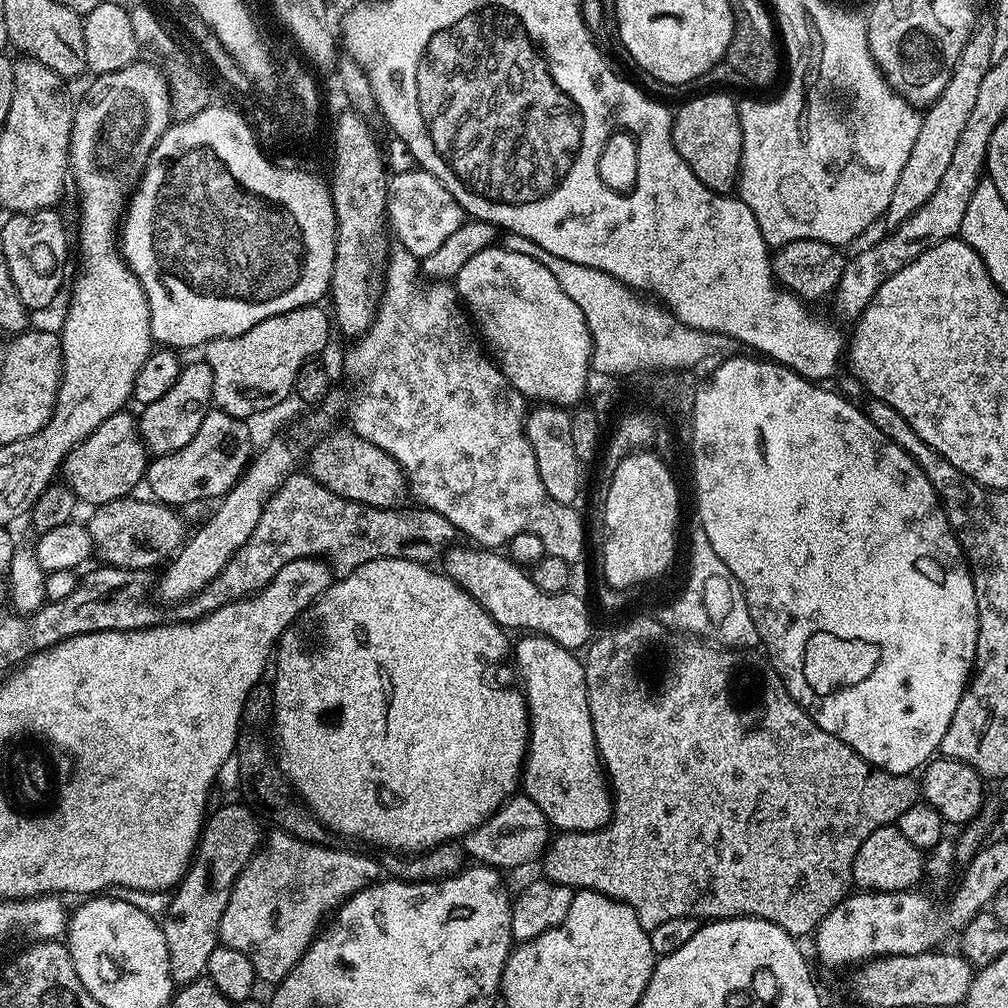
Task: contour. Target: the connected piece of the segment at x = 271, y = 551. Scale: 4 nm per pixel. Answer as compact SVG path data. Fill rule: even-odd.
M300 475L289 476L279 490L264 501L262 516L258 518L258 526L254 526L254 534L250 534L234 558L226 562L224 569L201 592L175 605L177 621L201 620L230 602L253 596L272 581L282 566L307 556L326 558L333 573L342 577L378 558L402 558L431 565L457 543L456 528L449 520L442 518L442 514L431 512L423 506L366 506L326 490L326 486L312 479L311 475Z

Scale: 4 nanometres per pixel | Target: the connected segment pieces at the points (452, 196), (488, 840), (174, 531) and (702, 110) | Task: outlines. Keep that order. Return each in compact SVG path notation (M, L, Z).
M400 172L388 181L388 214L387 223L390 232L397 236L399 247L404 248L417 258L434 254L460 224L465 223L466 213L456 200L456 192L442 186L438 178L429 172Z
M514 794L493 816L463 837L462 843L465 853L471 859L473 856L477 865L501 870L520 868L531 860L539 861L543 857L544 850L550 843L550 825L530 797Z
M125 498L106 502L95 509L96 512L89 520L86 520L86 527L92 546L97 557L101 556L105 565L111 566L117 570L126 572L142 572L152 570L155 564L163 565L165 561L176 555L180 551L180 545L186 539L184 532L184 520L179 516L175 507L159 503L151 498L145 500L132 500L136 498Z
M708 92L705 96L696 96L686 101L680 109L675 109L672 118L672 144L682 162L694 170L694 174L706 187L713 188L715 192L727 193L731 189L728 187L737 183L742 158L742 132L737 101L732 101L724 92Z

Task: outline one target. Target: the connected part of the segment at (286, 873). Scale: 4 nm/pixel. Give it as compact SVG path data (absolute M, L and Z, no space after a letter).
M272 830L269 836L267 833L262 850L252 857L252 861L234 882L230 902L222 914L219 943L234 950L242 950L242 954L246 954L250 962L254 962L257 977L263 983L265 980L269 986L279 984L286 978L286 974L290 974L290 970L294 970L294 966L316 939L329 914L335 913L336 909L353 894L361 892L363 888L368 888L381 879L382 869L375 855L359 856L356 852L332 847L328 844L311 844L294 838L288 832Z

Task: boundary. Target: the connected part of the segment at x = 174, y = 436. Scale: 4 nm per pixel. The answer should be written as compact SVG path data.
M196 358L193 364L185 363L181 367L178 378L158 402L150 402L143 405L139 413L140 438L144 441L144 447L149 453L156 456L165 456L167 452L182 450L194 434L198 434L198 426L202 426L202 418L213 407L212 391L214 390L214 374L210 366L202 358Z

